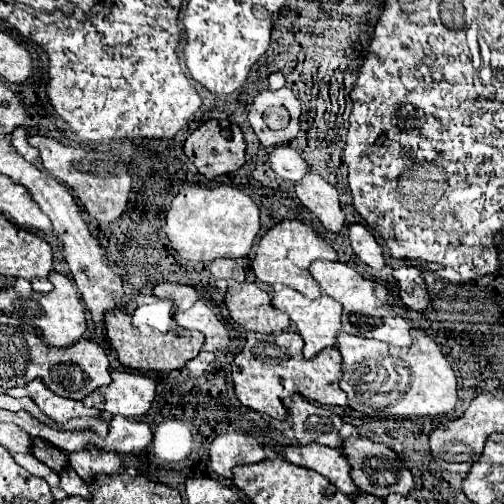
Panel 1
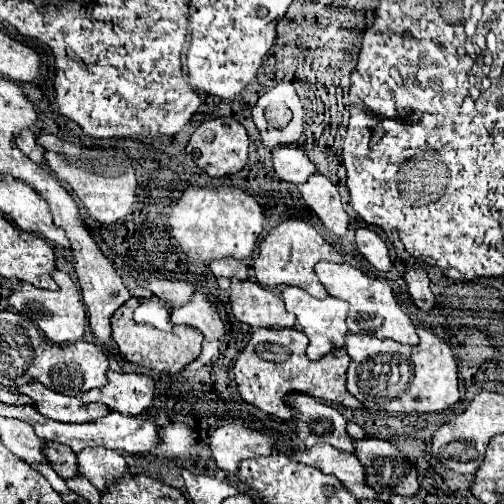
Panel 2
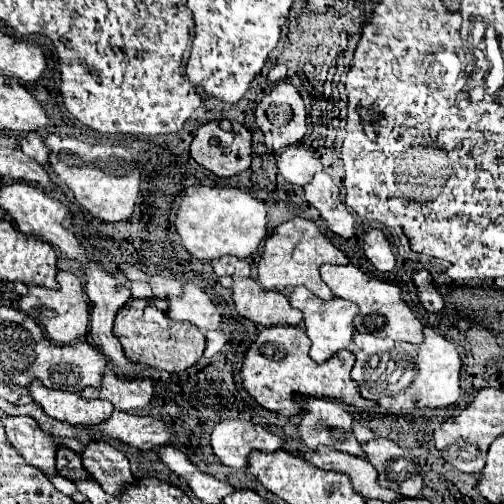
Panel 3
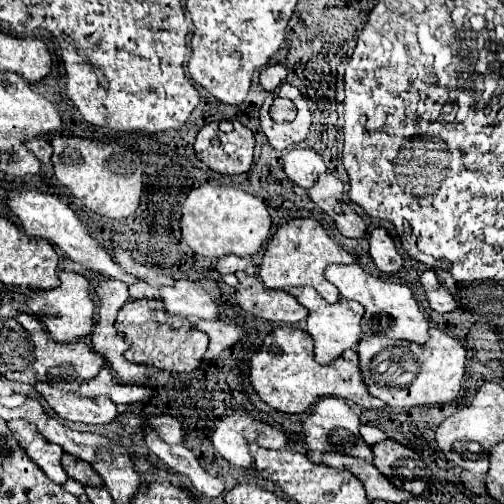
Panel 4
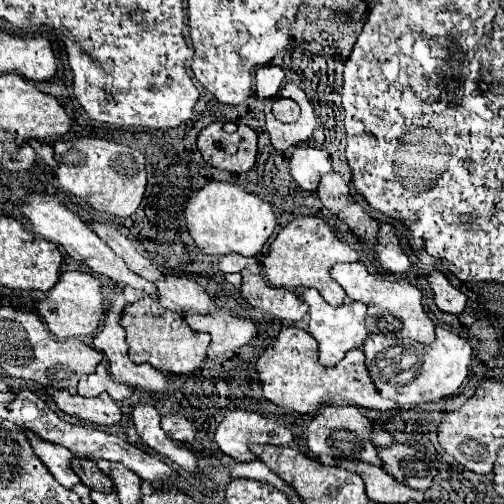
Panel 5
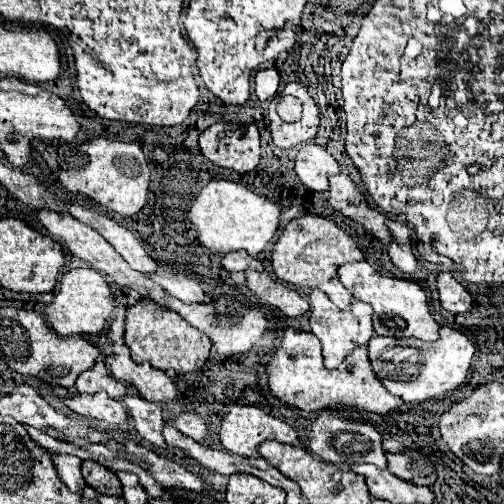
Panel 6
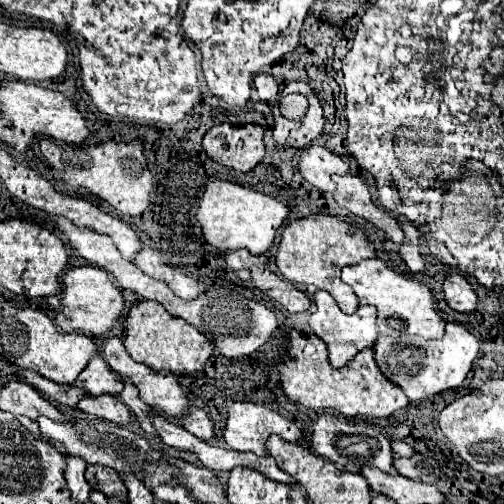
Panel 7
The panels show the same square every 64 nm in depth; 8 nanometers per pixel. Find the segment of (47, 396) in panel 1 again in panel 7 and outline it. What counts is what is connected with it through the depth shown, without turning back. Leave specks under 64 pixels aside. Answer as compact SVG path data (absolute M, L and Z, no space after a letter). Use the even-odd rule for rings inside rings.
M102 394L102 396L86 396L84 400L78 402L78 408L86 414L92 414L96 418L108 418L110 422L116 424L130 424L132 422L132 412L126 408L126 404L112 394Z

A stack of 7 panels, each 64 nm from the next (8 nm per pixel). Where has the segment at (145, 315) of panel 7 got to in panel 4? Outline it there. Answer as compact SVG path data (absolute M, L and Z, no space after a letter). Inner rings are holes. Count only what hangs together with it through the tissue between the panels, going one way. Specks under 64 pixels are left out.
M130 300L118 312L116 330L124 334L129 349L124 352L124 357L136 364L154 366L158 370L182 374L192 372L200 366L204 352L208 350L208 336L196 328L186 318L178 314L168 314L160 300Z

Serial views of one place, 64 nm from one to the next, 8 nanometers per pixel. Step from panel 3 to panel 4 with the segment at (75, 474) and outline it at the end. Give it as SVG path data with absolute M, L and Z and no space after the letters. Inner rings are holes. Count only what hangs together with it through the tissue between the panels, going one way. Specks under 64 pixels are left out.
M64 454L62 464L64 464L64 470L68 472L68 476L74 478L74 480L78 480L80 484L92 486L92 488L104 486L102 476L92 468L90 462L84 462L84 460L80 460L80 458L72 456L72 454Z

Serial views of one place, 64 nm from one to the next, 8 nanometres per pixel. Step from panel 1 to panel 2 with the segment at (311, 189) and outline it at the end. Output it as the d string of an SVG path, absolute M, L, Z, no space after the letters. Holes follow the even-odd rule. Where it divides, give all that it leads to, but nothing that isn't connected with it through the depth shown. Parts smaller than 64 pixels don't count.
M312 174L308 182L298 186L298 190L304 202L318 214L318 218L328 230L332 230L338 236L344 236L348 232L348 214L340 206L340 192L330 178L322 174Z

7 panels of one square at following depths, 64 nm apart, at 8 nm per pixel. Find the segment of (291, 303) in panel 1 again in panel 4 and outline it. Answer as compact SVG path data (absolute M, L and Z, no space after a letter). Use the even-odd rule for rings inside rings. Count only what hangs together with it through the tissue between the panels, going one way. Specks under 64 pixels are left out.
M302 288L296 300L308 308L308 334L314 338L314 354L318 364L332 364L342 356L344 350L356 348L362 338L360 320L364 316L364 308L354 300L340 300L336 304L328 304L314 288Z

